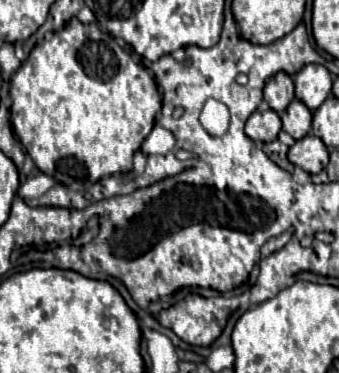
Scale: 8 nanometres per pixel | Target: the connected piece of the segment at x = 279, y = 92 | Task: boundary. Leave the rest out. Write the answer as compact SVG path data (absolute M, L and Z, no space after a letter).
M278 72L264 86L264 100L274 112L282 112L294 100L294 82L286 72Z

